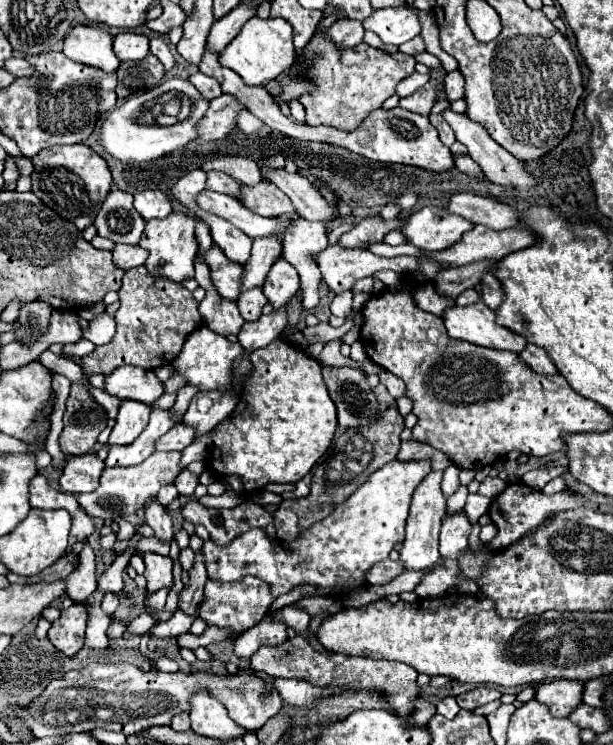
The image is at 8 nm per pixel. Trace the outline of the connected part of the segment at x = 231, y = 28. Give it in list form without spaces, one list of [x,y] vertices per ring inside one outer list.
[[[238,4],[230,14],[226,14],[224,18],[218,18],[208,34],[208,44],[206,48],[210,52],[222,52],[240,32],[240,28],[244,26],[244,22],[248,22],[252,16],[256,14],[256,8],[250,4]]]

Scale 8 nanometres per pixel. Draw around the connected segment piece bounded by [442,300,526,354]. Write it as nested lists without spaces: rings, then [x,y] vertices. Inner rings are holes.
[[[482,300],[470,306],[446,308],[442,318],[448,334],[456,340],[466,340],[470,344],[486,348],[510,350],[516,354],[526,348],[526,338],[516,336],[516,332],[510,332],[508,328],[496,324],[494,310],[486,308]]]

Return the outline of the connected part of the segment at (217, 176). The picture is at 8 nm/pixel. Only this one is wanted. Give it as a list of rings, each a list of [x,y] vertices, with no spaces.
[[[206,172],[206,188],[208,190],[216,190],[216,192],[222,192],[222,194],[230,194],[230,196],[238,196],[238,190],[240,190],[240,184],[224,174],[224,172]]]

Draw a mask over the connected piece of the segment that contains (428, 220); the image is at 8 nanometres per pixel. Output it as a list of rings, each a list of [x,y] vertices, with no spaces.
[[[428,206],[410,214],[404,220],[400,232],[408,244],[430,252],[448,248],[450,244],[458,242],[470,228],[472,224],[468,224],[464,218],[452,216],[436,206]]]

